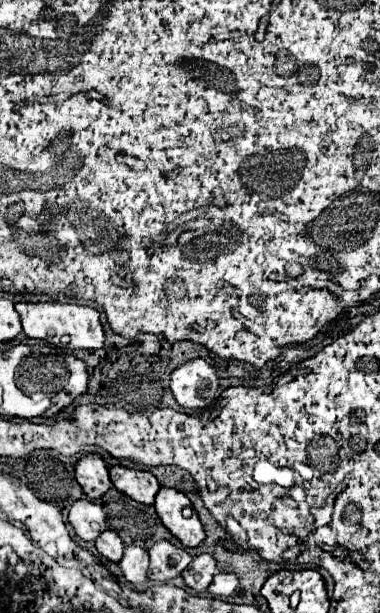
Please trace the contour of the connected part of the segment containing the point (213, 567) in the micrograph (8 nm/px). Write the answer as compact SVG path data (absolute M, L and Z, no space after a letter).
M201 553L201 555L193 557L191 565L181 575L183 575L187 587L203 593L211 585L215 573L217 573L217 561L209 553Z

